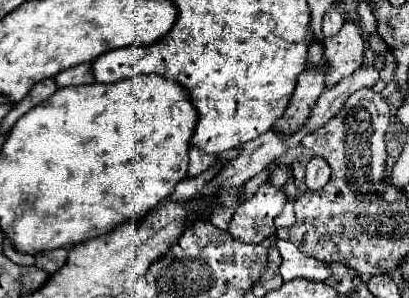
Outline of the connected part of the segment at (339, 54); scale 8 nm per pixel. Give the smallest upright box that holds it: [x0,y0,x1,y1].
[324,21,364,87]

